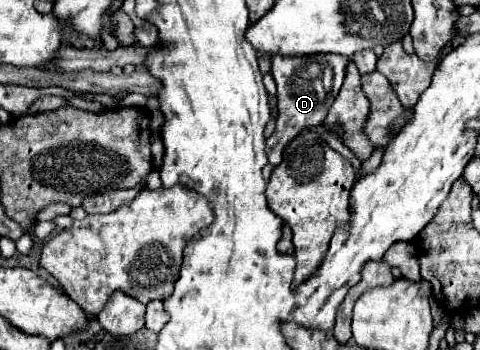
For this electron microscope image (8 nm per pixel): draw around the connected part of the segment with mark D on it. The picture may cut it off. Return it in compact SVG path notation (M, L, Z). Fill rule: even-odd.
M275 57L271 75L277 83L277 101L279 101L279 117L277 129L271 137L267 137L267 159L271 165L281 163L281 155L289 141L297 137L303 127L321 125L325 121L329 107L333 105L347 67L347 57Z

